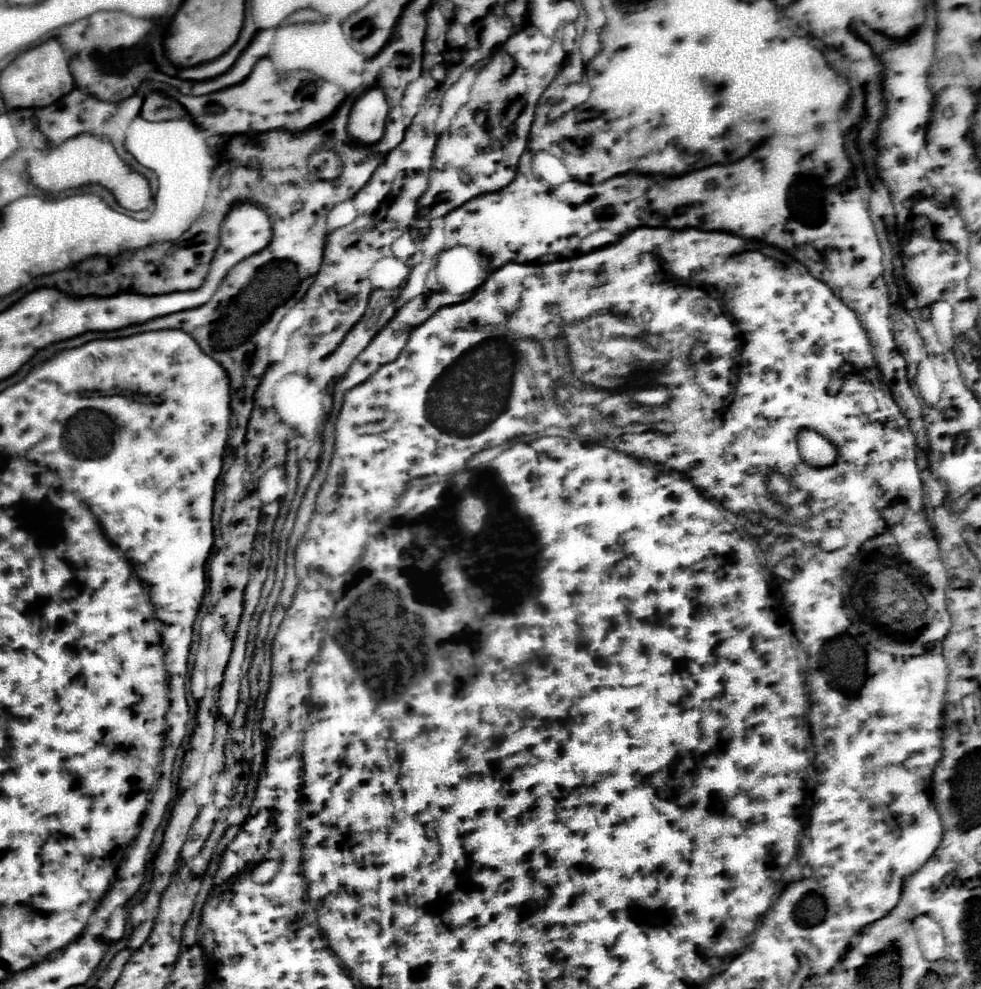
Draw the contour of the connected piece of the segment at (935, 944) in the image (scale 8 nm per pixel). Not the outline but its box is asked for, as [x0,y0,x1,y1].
[914,915,944,961]

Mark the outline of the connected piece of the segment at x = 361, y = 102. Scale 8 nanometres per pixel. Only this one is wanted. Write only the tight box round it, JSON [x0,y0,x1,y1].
[348,87,388,145]

